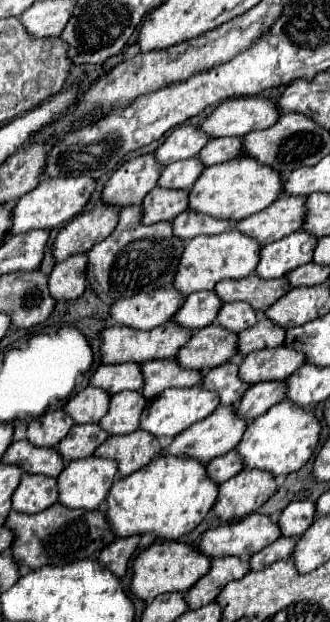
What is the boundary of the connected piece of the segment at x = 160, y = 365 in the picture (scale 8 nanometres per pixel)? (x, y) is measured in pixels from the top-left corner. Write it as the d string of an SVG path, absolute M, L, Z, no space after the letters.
M176 358L144 362L142 364L142 374L144 374L142 394L146 396L146 400L154 400L166 388L198 386L198 384L202 384L202 378L204 378L202 370L182 368L176 362Z

